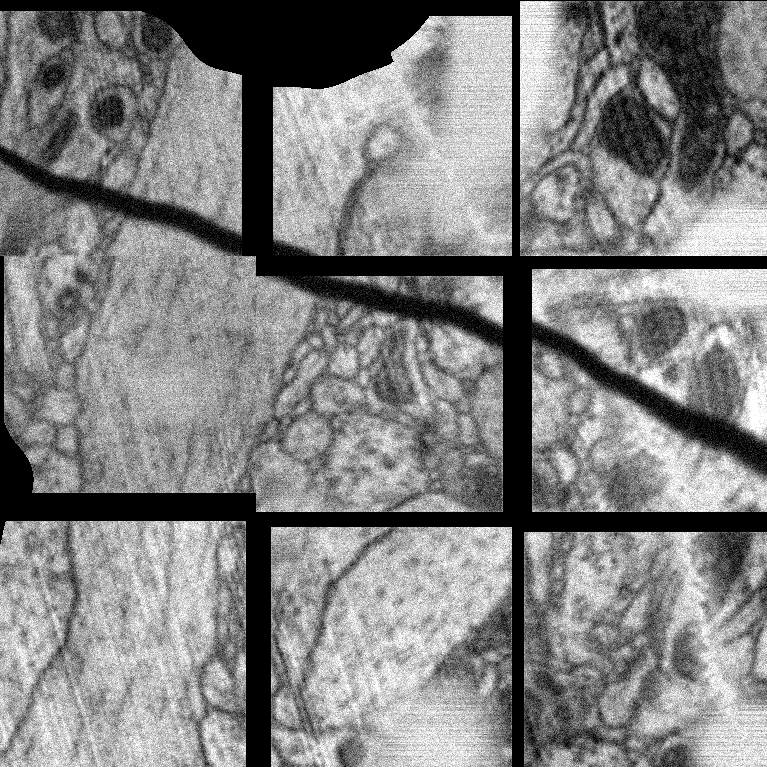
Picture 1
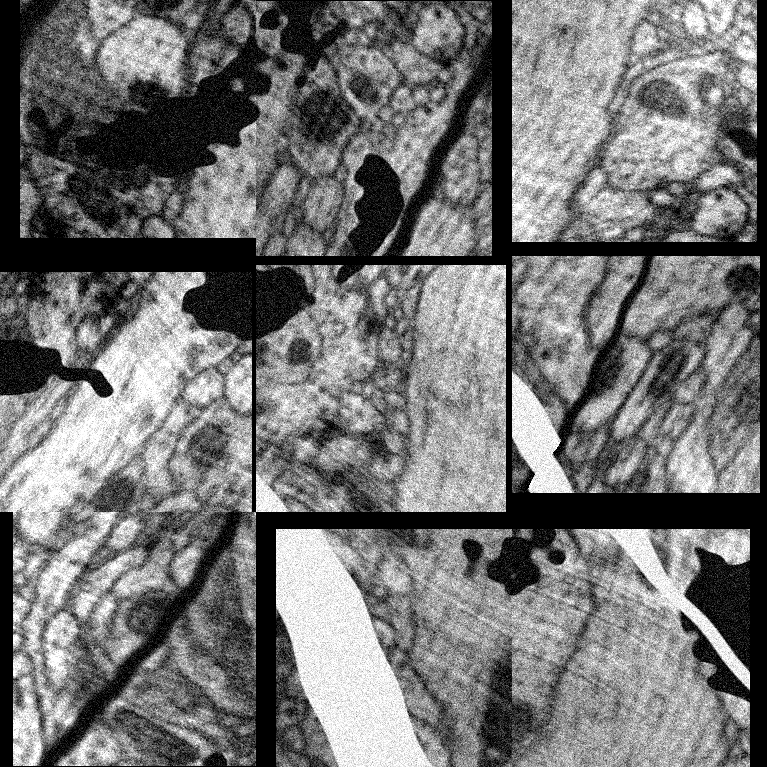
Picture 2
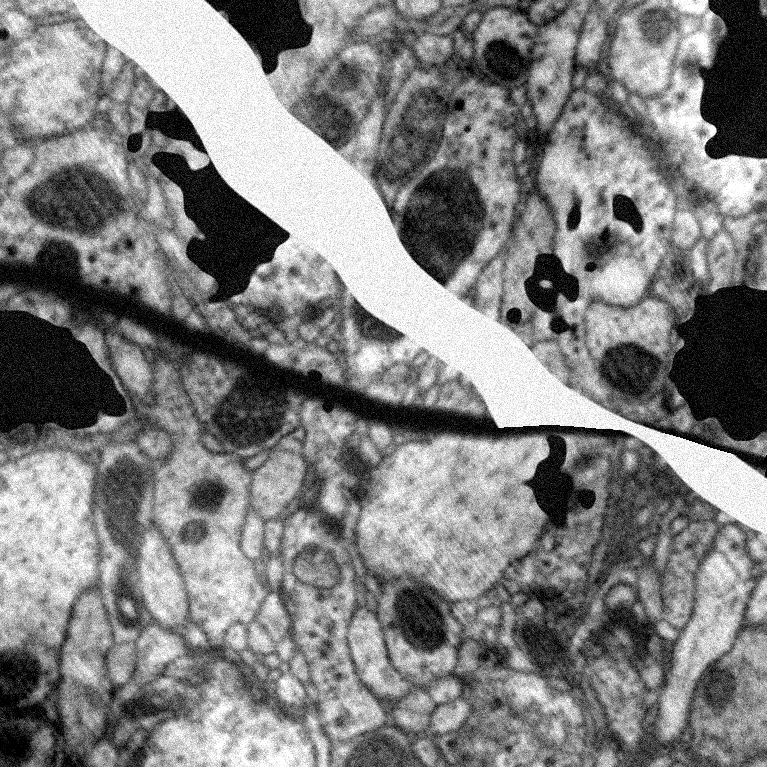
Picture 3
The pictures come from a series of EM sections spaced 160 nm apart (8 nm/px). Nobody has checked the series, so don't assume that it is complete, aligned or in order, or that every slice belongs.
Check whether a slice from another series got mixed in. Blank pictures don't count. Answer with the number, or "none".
none

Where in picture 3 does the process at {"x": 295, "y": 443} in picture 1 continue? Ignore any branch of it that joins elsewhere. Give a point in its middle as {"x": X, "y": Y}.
{"x": 279, "y": 480}

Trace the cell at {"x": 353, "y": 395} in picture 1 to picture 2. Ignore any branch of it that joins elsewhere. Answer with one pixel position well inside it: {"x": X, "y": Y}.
{"x": 317, "y": 140}

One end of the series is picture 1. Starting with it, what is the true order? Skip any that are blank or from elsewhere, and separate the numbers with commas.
1, 2, 3

